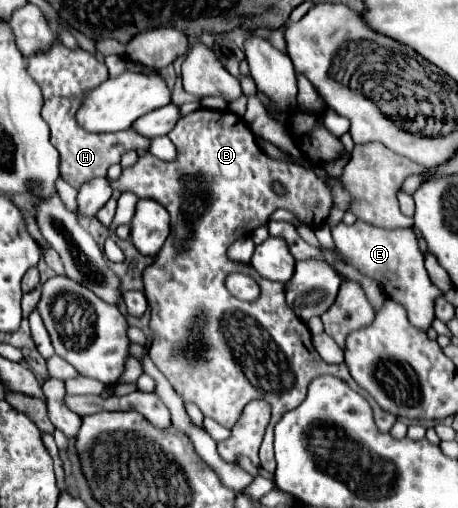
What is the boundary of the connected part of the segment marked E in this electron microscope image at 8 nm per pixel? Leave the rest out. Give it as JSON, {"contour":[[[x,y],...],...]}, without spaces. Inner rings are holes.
{"contour":[[[357,220],[353,226],[347,226],[343,222],[331,226],[331,236],[333,236],[335,248],[349,260],[351,266],[371,276],[373,280],[377,280],[391,300],[407,308],[407,316],[413,326],[421,330],[429,330],[435,318],[433,304],[435,304],[435,298],[441,296],[441,292],[429,280],[429,274],[423,266],[423,254],[419,250],[413,228],[385,230],[385,228],[371,226],[363,220]]]}

